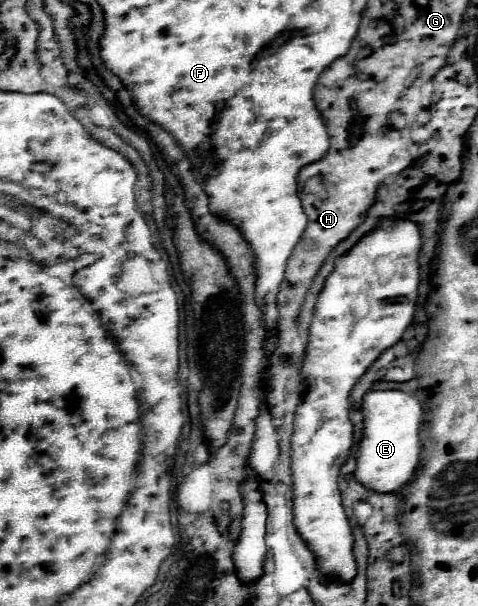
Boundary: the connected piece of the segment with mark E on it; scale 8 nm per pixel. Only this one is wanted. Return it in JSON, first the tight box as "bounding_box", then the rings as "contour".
{"bounding_box":[354,391,420,493],"contour":[[[368,391],[362,399],[364,437],[360,441],[354,477],[376,493],[392,493],[400,489],[420,463],[420,401],[404,391]]]}

